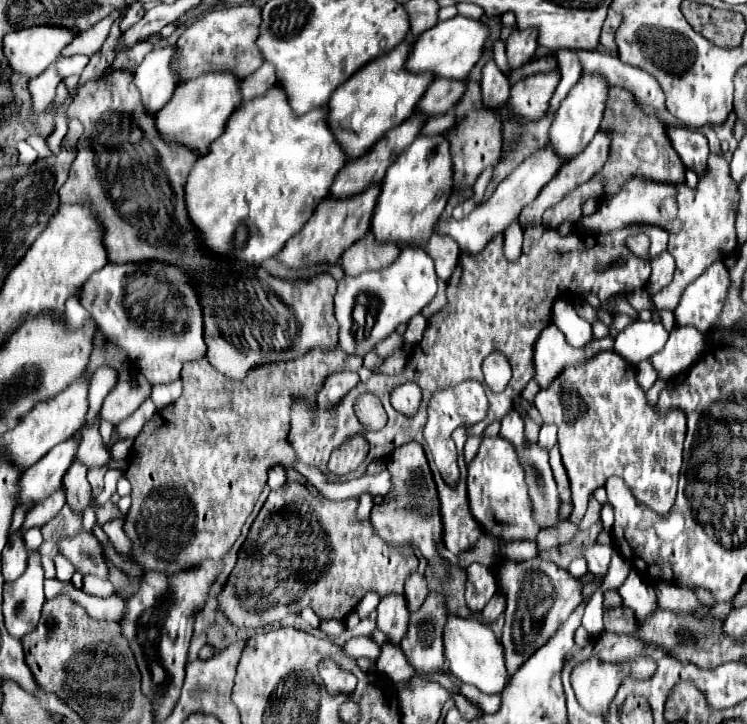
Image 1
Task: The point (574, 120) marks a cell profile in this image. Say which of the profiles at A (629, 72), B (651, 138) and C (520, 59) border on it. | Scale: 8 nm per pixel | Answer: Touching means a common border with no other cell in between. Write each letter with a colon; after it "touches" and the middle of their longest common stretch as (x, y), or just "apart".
A: touches (599, 75)
B: touches (604, 108)
C: apart

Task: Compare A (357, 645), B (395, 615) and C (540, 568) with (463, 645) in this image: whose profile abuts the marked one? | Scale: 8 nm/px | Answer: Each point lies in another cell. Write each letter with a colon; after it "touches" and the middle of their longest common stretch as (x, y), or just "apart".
A: apart
B: apart
C: touches (504, 659)

